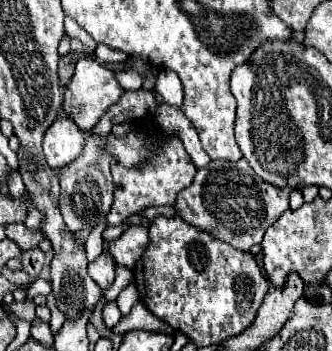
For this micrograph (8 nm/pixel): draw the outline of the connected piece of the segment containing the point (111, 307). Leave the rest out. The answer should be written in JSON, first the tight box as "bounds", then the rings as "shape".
{"bounds":[104,301,122,329],"shape":[[[112,301],[112,303],[106,303],[106,307],[104,307],[104,323],[112,329],[116,323],[118,323],[118,319],[122,317],[122,313],[120,313],[120,309],[118,309],[118,305]]]}

